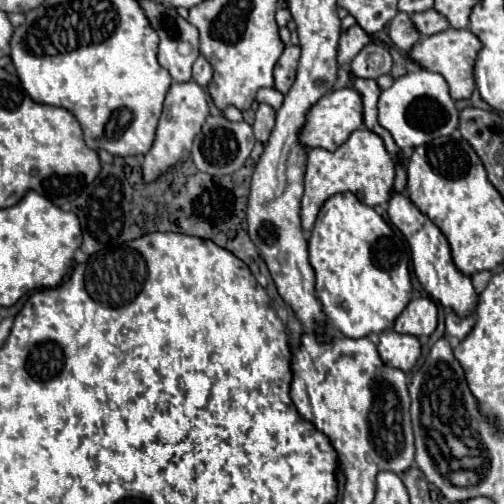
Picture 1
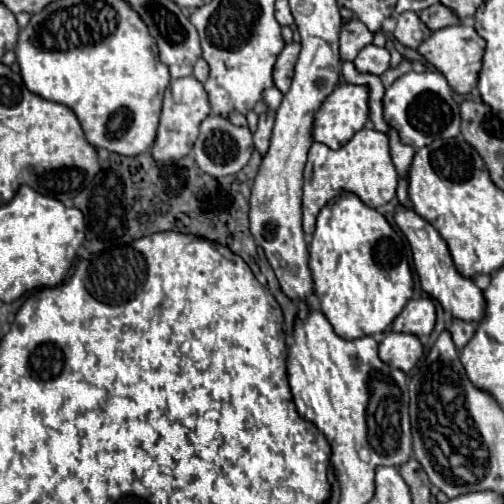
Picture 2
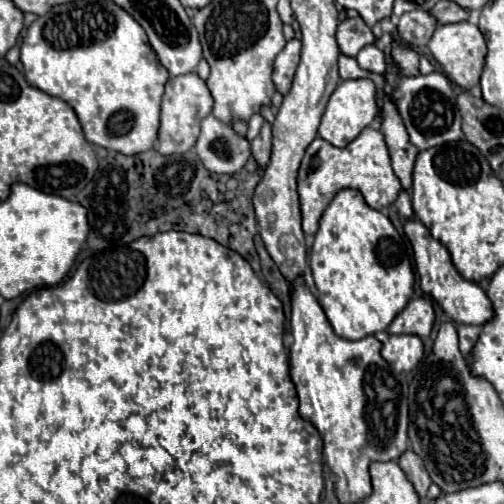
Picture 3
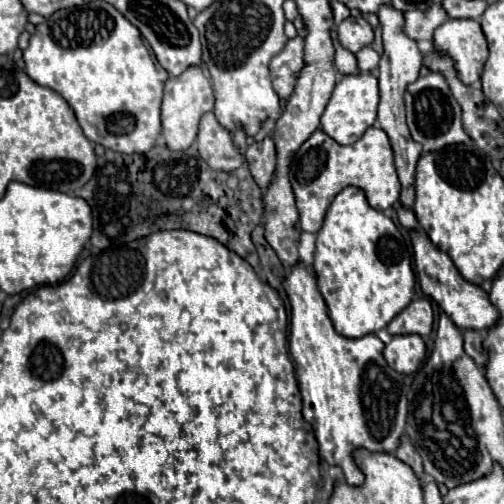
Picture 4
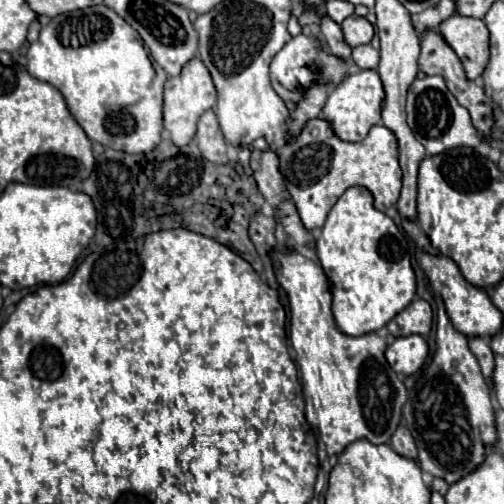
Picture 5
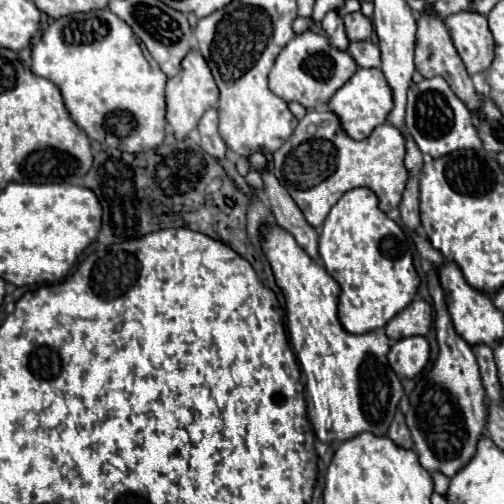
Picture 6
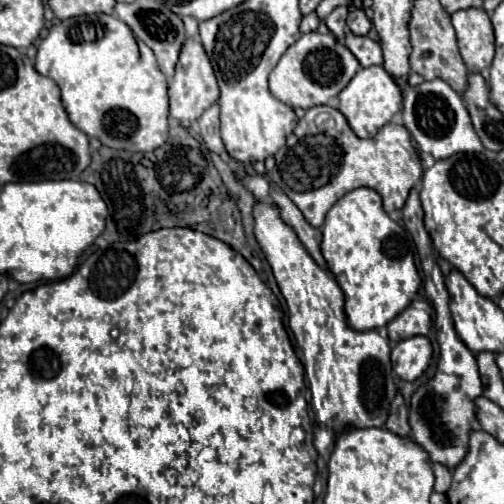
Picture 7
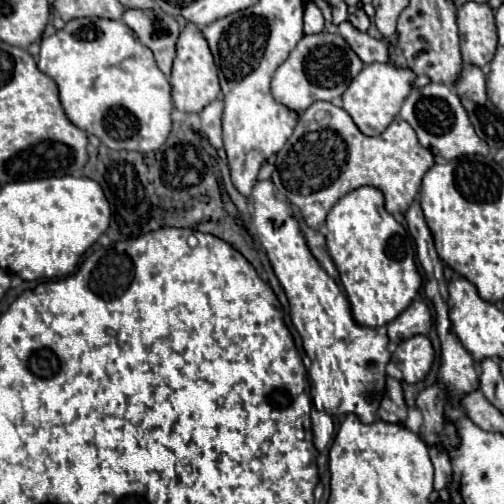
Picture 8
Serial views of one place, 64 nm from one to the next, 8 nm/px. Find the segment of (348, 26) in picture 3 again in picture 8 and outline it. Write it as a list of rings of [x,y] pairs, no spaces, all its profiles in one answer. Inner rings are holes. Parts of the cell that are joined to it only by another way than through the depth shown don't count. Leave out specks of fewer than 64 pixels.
[[[362,8],[354,10],[354,12],[348,16],[348,20],[350,20],[358,30],[362,30],[362,32],[366,32],[368,26],[370,26],[370,20],[368,20],[368,16],[366,16],[366,12],[364,12]]]

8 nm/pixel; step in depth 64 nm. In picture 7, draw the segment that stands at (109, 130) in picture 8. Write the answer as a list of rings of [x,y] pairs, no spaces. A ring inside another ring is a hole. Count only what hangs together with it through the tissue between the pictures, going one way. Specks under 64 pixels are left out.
[[[108,14],[76,16],[64,20],[60,26],[52,26],[38,46],[34,64],[42,76],[48,76],[58,84],[62,106],[76,128],[98,138],[108,148],[130,152],[152,152],[168,138],[168,86],[166,76],[157,65],[152,50],[136,41],[132,30],[122,20]]]

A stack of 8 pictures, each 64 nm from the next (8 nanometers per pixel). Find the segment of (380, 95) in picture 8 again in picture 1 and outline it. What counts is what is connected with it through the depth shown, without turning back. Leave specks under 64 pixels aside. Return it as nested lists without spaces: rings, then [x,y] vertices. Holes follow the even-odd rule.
[[[354,88],[332,90],[326,96],[322,96],[316,102],[316,106],[312,106],[312,110],[308,112],[308,122],[306,122],[304,130],[300,132],[300,142],[308,148],[322,146],[326,150],[336,150],[362,124],[364,124],[364,120],[362,120],[362,96],[360,96],[360,92]]]

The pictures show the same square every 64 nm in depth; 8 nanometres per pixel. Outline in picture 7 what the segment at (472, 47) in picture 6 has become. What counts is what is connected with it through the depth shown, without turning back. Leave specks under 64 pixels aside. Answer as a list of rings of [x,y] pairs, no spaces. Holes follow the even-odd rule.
[[[466,8],[452,14],[458,46],[470,72],[482,72],[494,58],[494,30],[484,8]]]

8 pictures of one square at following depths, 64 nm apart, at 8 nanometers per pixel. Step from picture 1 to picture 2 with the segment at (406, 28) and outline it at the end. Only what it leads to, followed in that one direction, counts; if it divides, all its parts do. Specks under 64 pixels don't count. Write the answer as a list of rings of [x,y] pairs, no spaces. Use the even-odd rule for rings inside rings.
[[[416,12],[400,14],[396,30],[394,30],[394,38],[410,48],[418,48],[426,38],[430,38],[430,34],[432,30],[420,20]]]

